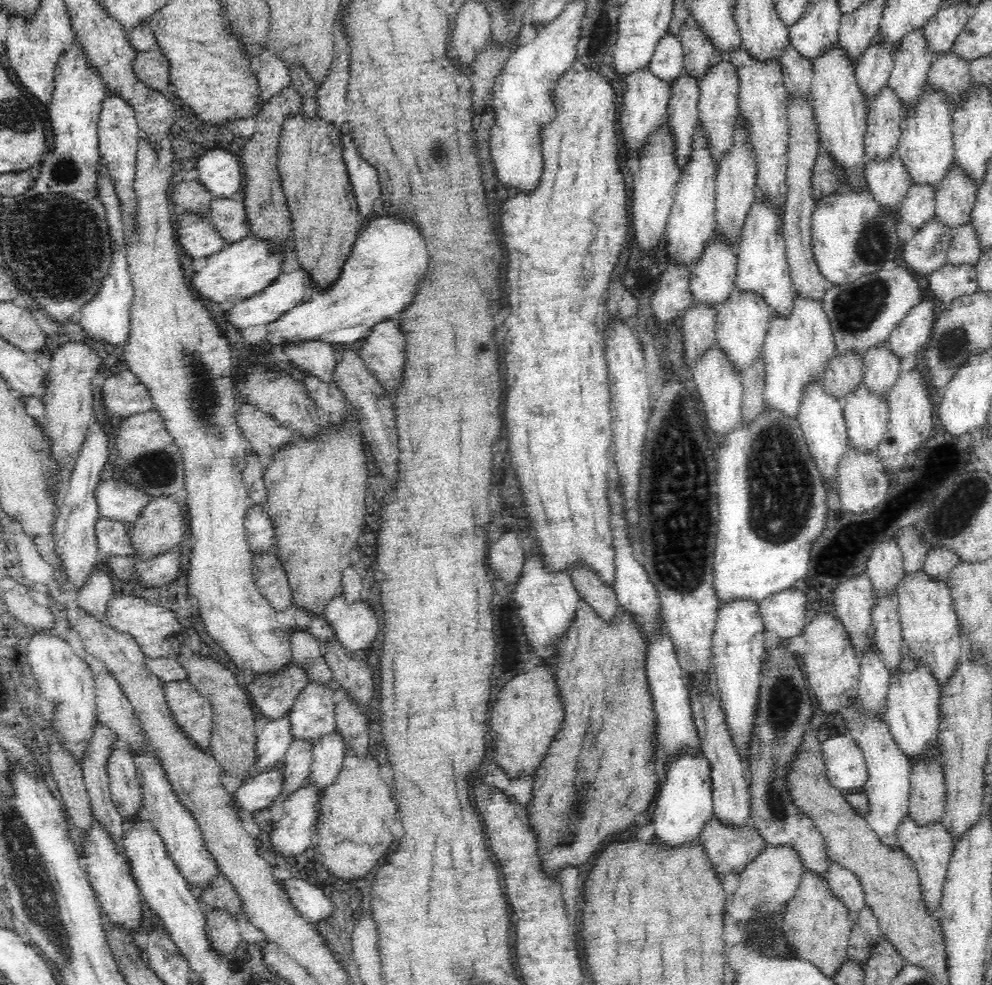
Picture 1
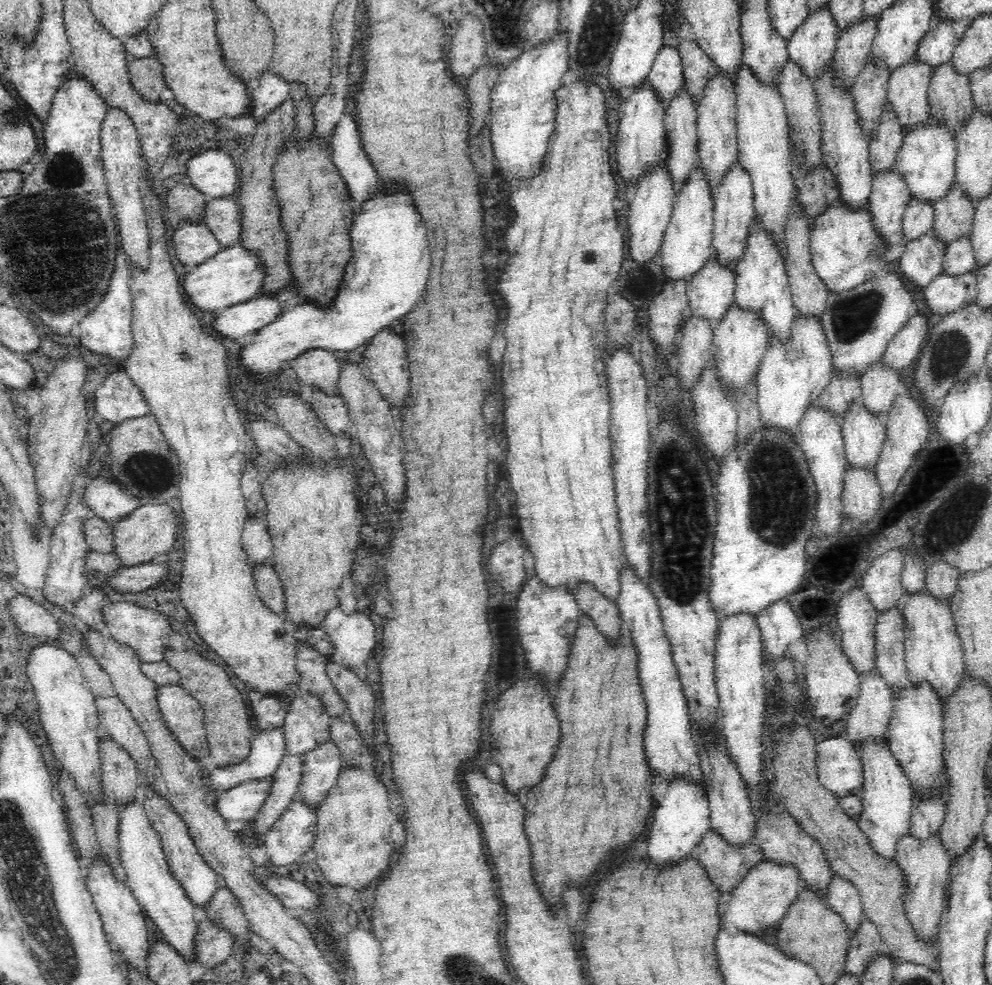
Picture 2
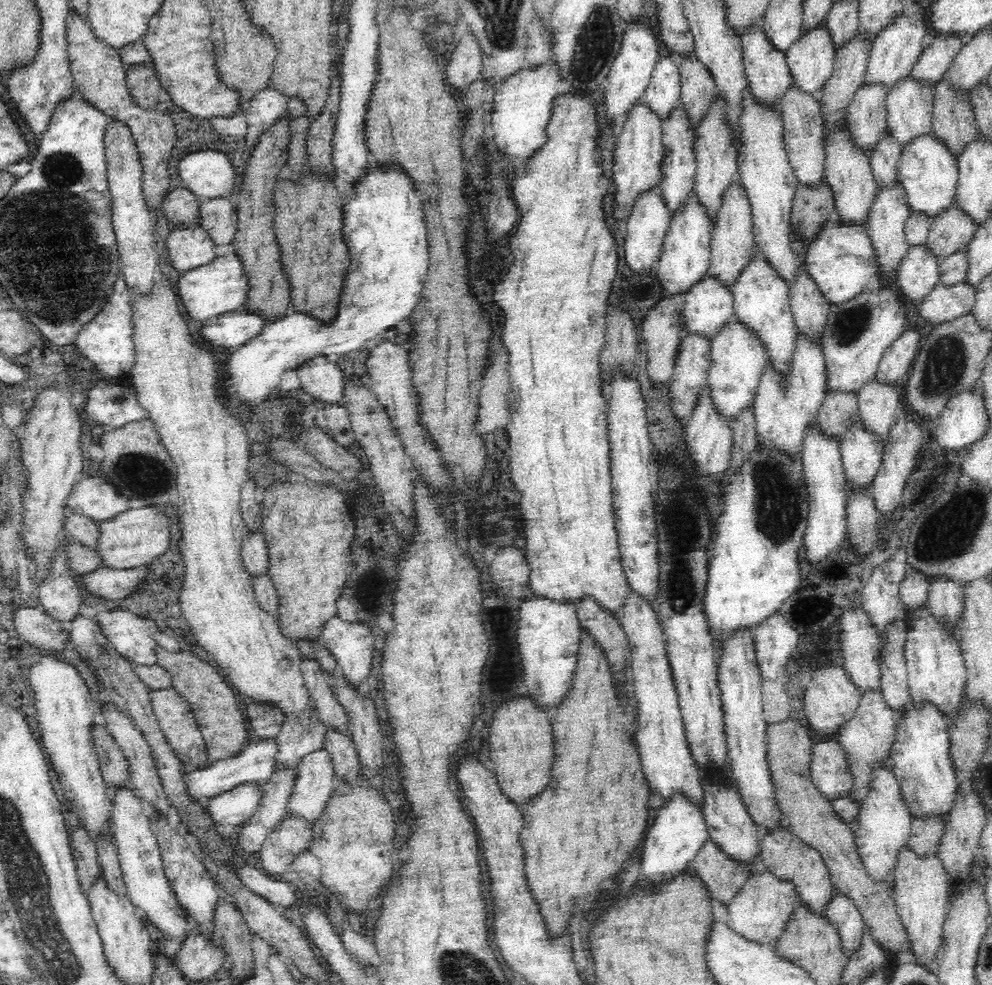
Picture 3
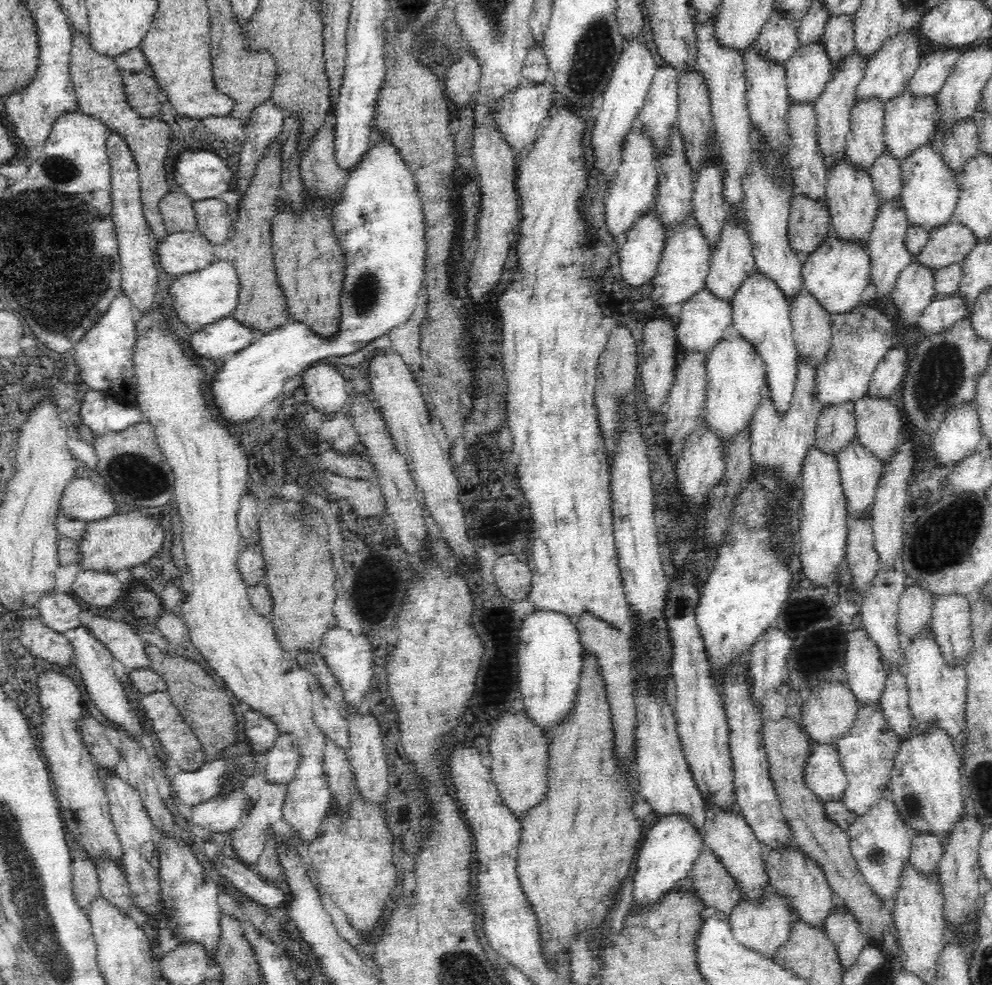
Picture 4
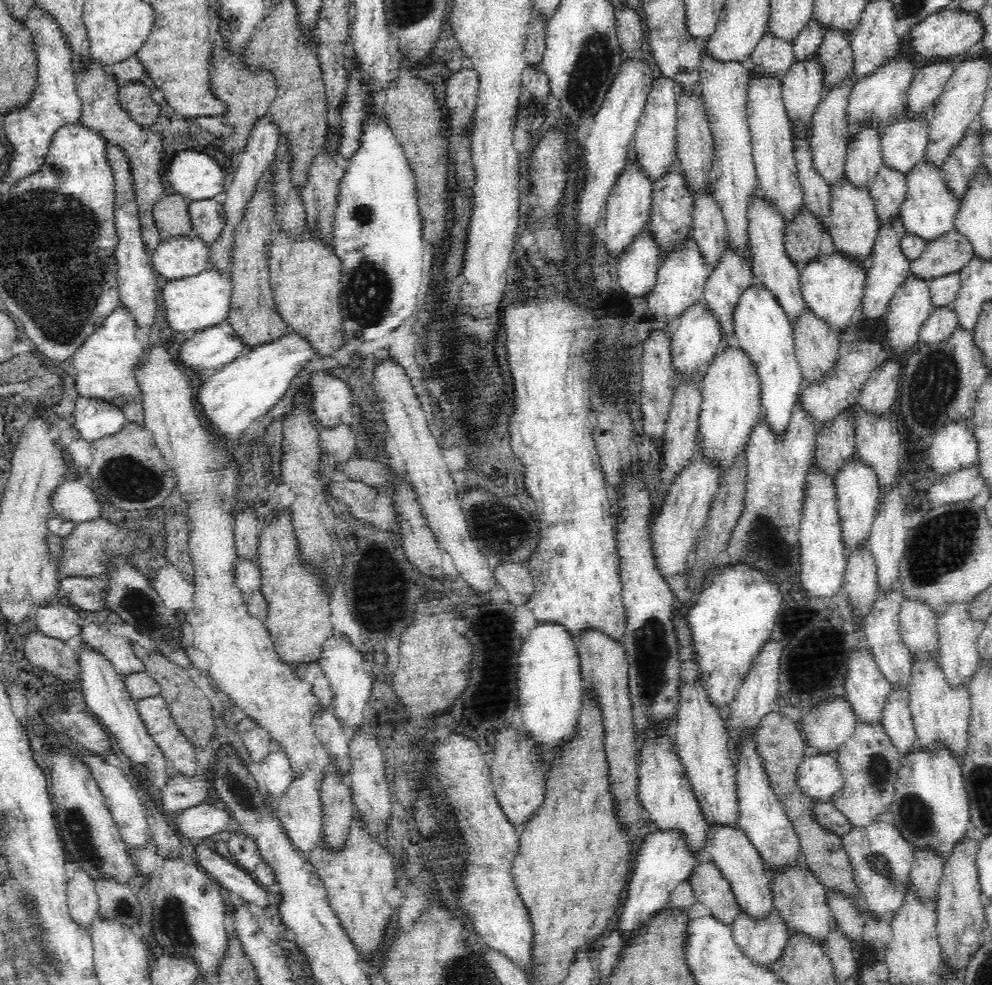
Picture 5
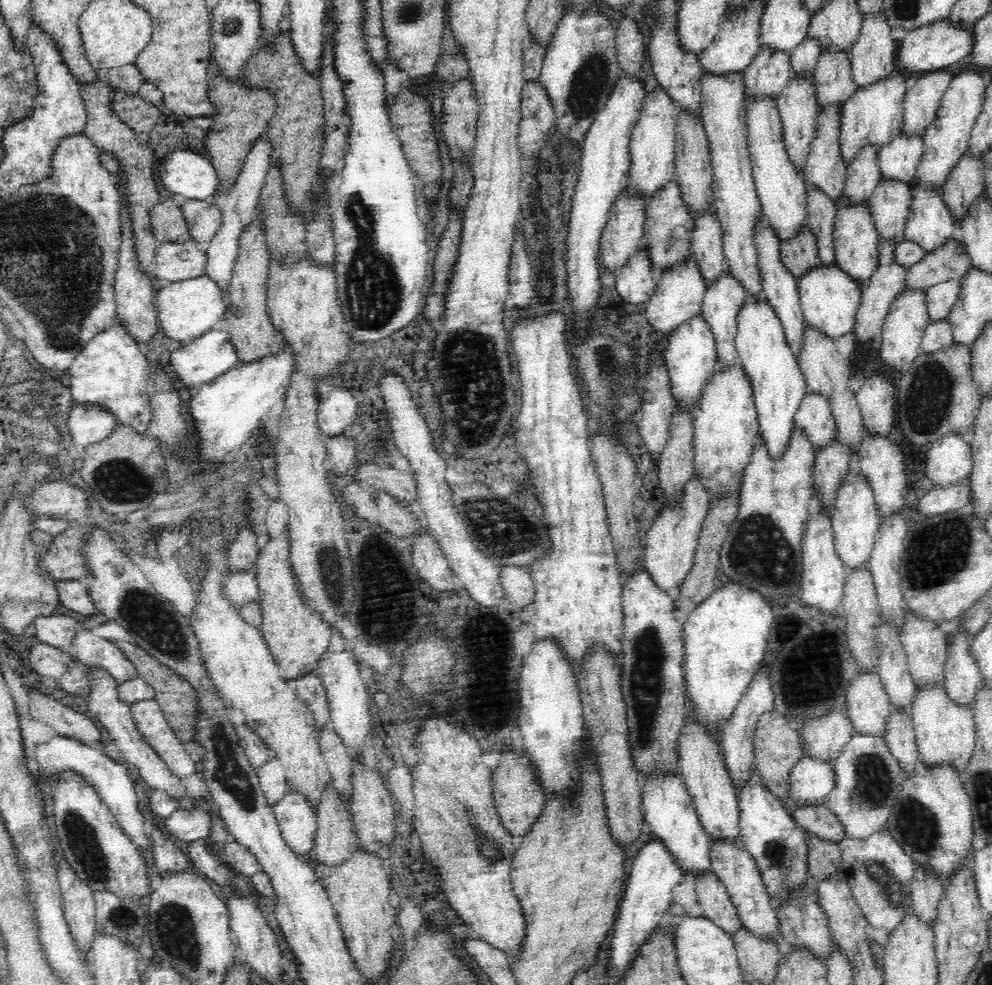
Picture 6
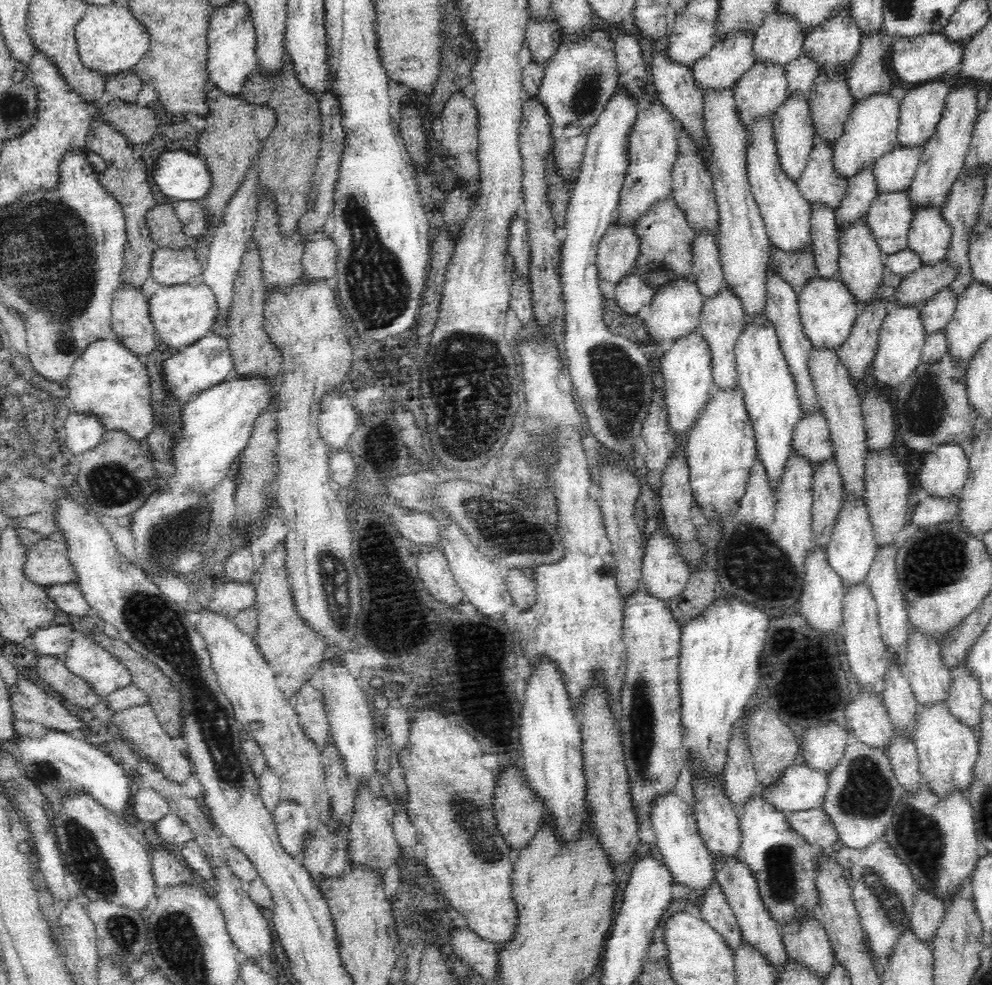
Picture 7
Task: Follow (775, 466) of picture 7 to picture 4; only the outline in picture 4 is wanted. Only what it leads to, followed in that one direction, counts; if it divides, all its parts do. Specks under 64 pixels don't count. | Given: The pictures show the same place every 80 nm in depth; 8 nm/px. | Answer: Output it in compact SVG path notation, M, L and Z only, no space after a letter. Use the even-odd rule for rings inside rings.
M754 268L734 291L732 322L744 339L752 341L766 363L766 381L772 387L772 397L779 410L788 410L797 375L798 349L791 321L791 304L776 280Z

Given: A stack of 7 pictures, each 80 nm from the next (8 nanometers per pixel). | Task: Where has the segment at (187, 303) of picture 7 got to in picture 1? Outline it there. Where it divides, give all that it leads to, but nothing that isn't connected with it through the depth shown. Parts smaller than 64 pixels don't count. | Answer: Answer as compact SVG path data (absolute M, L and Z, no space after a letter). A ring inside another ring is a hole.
M291 232L279 243L274 239L250 234L235 243L228 243L222 250L208 256L204 268L192 276L192 285L198 291L198 295L212 302L222 302L235 294L250 298L293 266L295 254L296 241Z

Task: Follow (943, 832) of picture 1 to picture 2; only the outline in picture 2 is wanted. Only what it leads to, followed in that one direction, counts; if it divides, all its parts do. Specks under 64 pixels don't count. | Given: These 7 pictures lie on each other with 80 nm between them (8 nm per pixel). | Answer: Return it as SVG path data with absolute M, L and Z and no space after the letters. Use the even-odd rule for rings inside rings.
M909 828L896 841L896 850L895 858L902 865L909 881L905 908L911 918L912 927L924 940L934 940L933 938L938 936L939 924L942 912L944 912L945 890L949 878L949 868L953 861L952 857L940 837L940 832L932 833L927 837L916 837Z

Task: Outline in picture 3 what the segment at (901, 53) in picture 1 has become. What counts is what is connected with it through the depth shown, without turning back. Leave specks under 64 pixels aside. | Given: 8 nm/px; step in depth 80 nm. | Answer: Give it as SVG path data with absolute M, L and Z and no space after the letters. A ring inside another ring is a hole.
M912 73L900 77L888 89L887 130L900 146L920 133L932 132L933 86L916 79Z

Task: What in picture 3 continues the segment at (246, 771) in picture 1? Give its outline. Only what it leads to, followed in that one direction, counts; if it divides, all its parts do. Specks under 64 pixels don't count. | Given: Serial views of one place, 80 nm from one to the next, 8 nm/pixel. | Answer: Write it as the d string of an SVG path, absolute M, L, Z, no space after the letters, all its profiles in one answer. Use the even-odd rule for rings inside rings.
M156 646L156 656L157 663L172 673L172 687L195 708L196 719L206 743L208 761L218 762L228 757L240 756L248 742L248 728L236 696L238 692L226 682L227 678L220 675L216 666L200 660L192 651L168 652L162 646Z

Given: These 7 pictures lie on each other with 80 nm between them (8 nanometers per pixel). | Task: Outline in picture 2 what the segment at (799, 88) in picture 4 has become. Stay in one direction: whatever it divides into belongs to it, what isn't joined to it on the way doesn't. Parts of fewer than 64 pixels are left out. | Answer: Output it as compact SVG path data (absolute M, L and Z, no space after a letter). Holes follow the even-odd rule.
M829 3L812 9L789 36L789 58L803 66L814 80L833 61L839 30Z

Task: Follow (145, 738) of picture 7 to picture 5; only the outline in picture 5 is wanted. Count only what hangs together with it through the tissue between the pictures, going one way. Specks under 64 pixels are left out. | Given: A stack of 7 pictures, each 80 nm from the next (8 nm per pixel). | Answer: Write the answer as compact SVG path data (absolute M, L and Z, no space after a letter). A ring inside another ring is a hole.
M159 693L155 696L142 698L136 701L136 708L138 713L140 713L140 717L142 717L142 721L144 721L144 725L146 725L146 729L148 729L148 734L152 735L152 740L156 741L164 756L173 763L174 768L177 770L176 772L193 775L198 770L197 746L188 739L186 733L176 723L165 697Z

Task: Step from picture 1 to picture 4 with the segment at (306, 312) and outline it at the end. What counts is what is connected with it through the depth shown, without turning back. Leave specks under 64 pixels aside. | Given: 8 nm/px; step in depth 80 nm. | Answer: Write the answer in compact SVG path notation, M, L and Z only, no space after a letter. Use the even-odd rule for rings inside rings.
M380 140L380 142L371 142L370 149L364 156L362 156L362 162L348 174L348 180L345 184L344 190L340 193L338 206L335 208L334 216L334 232L338 235L338 242L340 242L340 247L344 251L344 256L346 257L346 272L343 282L342 296L340 300L340 310L341 317L339 320L339 327L335 333L328 335L327 337L322 337L320 333L314 332L312 328L308 327L304 321L298 321L296 319L290 318L284 324L281 324L277 327L272 327L266 332L261 333L259 337L252 344L246 346L246 348L241 348L235 353L230 354L230 356L224 358L221 363L220 372L216 373L214 376L214 382L212 382L212 394L215 397L215 402L217 408L223 413L221 416L225 420L229 421L229 426L241 424L241 422L249 421L252 418L256 417L263 410L264 406L269 402L276 401L280 395L282 395L284 384L288 378L292 378L294 375L300 374L305 368L308 368L316 360L328 356L344 356L346 354L352 354L360 350L363 346L366 346L367 343L374 341L376 338L386 335L390 330L396 328L402 322L406 322L414 308L416 308L416 302L418 302L418 292L422 290L423 280L426 272L426 237L425 237L425 222L423 216L424 207L419 197L417 186L415 183L415 178L413 177L412 172L409 171L408 166L404 164L404 161L400 158L400 155L397 154L397 150L390 146L386 146L386 142Z

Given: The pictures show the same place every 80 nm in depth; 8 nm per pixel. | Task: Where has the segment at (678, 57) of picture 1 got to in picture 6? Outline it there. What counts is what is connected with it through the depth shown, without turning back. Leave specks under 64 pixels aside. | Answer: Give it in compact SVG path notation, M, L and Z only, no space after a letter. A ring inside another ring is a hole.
M660 84L646 96L629 144L631 166L628 170L629 176L625 181L626 193L638 191L643 196L652 198L653 192L674 179L676 172L675 134L679 109L680 105L676 103L676 99L668 93L666 87Z

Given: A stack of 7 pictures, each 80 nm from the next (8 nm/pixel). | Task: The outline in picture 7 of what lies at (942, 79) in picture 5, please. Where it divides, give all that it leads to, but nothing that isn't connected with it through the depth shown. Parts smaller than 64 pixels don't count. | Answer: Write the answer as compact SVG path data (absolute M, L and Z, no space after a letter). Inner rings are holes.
M939 78L908 88L900 106L898 143L923 146L941 119L949 90L950 84Z

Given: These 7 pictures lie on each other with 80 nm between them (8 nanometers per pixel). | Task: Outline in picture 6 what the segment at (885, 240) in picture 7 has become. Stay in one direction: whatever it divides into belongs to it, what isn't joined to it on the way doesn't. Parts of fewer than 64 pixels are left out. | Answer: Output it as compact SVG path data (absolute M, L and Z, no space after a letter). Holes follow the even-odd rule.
M881 177L874 187L869 204L876 229L880 231L882 239L897 243L905 238L903 230L910 202L912 202L910 183Z

